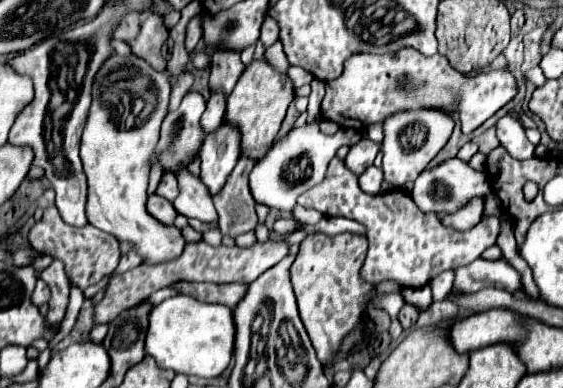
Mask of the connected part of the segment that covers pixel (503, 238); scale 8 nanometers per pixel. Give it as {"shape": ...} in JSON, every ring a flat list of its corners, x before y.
{"shape":[[503,216,500,220,501,231,496,244,501,248,504,257,520,273,524,289,530,293,530,297,538,299,540,295,538,295,538,287,536,287,536,283,533,280,532,270,517,252,513,225]]}

